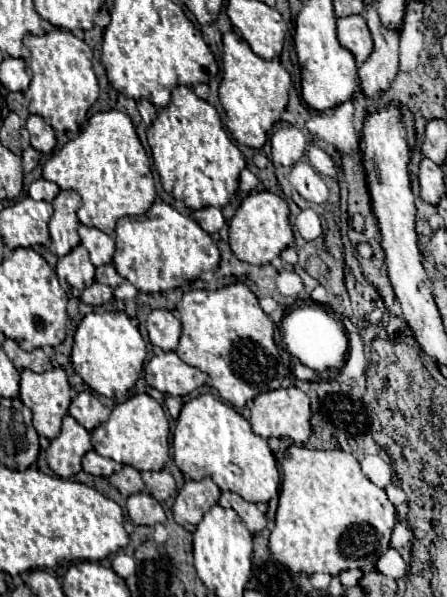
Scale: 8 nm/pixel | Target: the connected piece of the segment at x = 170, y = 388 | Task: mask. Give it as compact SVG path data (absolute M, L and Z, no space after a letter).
M159 352L145 366L145 380L163 394L187 396L207 382L207 376L185 364L175 352Z

